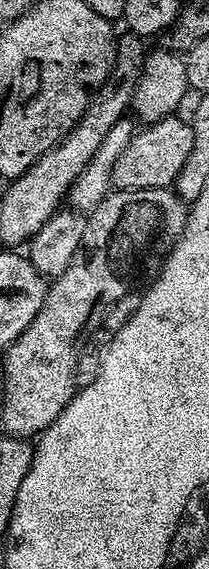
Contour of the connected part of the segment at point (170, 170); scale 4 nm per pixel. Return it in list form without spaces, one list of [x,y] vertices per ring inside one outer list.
[[[181,116],[148,123],[133,135],[131,144],[123,148],[123,156],[115,160],[112,185],[117,190],[159,190],[174,185],[187,164],[193,147],[193,128]]]

